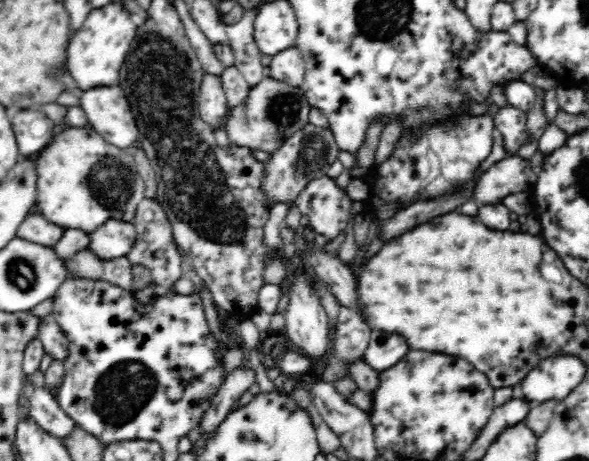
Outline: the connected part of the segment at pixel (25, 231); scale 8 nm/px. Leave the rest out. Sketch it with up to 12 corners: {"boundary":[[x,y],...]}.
{"boundary":[[34,210],[16,236],[53,248],[65,231]]}

